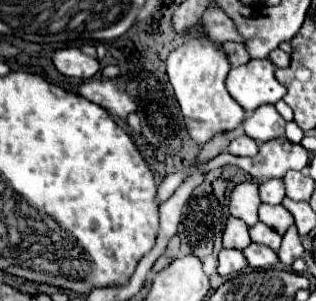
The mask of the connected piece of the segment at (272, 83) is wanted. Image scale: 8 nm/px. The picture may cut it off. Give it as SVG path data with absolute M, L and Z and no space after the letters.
M250 59L246 65L232 67L226 77L226 89L246 113L264 103L274 105L286 95L286 87L274 77L270 59Z

